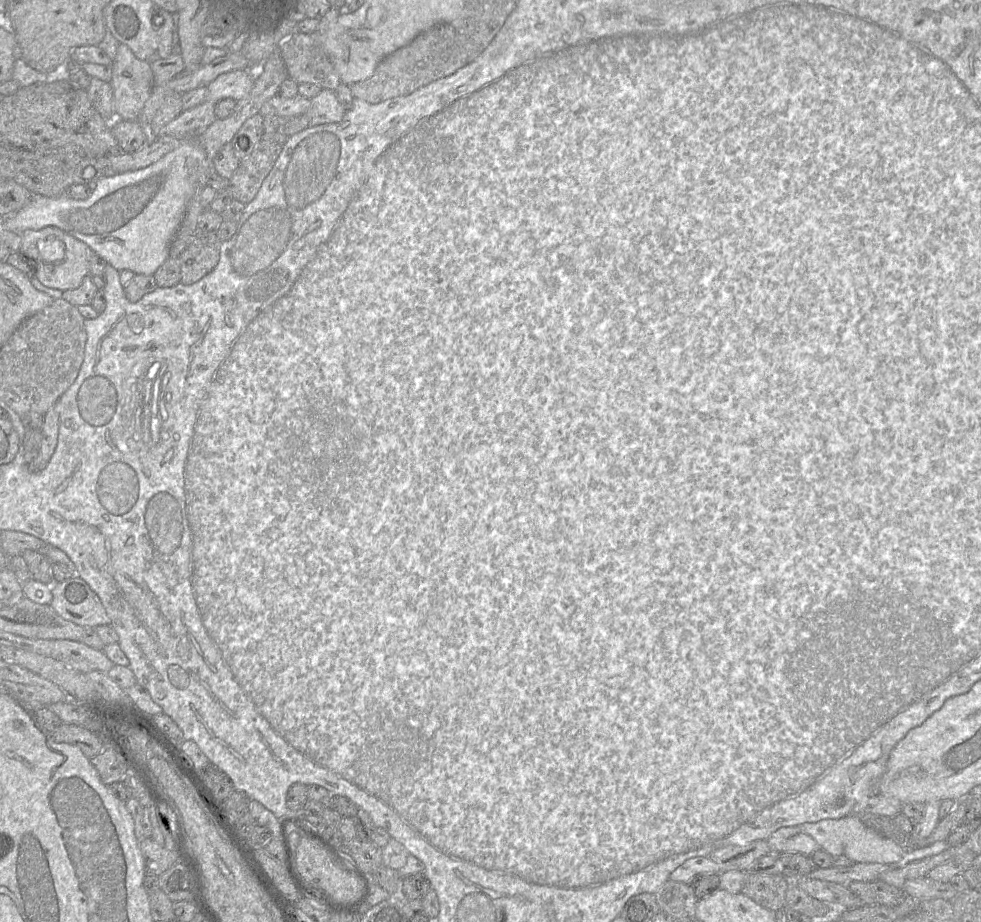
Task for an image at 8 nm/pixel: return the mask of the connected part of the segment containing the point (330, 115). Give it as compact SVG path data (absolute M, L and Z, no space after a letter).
M322 89L317 96L310 99L310 102L310 108L306 111L309 127L338 123L345 116L346 110L332 90Z

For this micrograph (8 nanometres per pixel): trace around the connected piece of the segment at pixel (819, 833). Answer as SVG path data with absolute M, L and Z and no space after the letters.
M855 814L839 819L824 819L797 825L800 831L811 836L831 856L845 856L855 863L895 864L906 850L894 840L886 838L865 825Z

